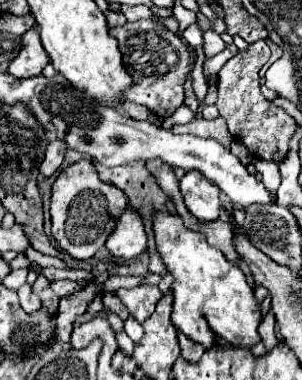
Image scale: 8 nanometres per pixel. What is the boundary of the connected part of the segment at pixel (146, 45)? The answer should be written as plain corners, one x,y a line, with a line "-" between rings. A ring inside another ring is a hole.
137,20
125,26
111,28
111,36
117,38
123,54
123,66
133,78
131,88
123,90
123,96
135,104
147,106
153,114
169,118
185,100
185,80
197,60
195,48
187,46
177,34
169,32
159,20

